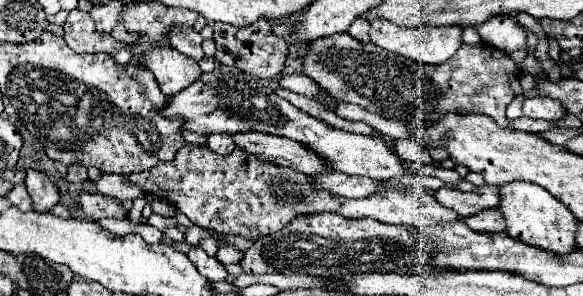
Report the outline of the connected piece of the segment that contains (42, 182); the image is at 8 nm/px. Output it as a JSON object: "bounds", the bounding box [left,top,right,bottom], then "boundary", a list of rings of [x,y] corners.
{"bounds":[25,169,59,213],"boundary":[[[29,169],[27,179],[25,179],[25,187],[27,187],[27,193],[33,201],[33,211],[37,211],[37,213],[51,211],[59,203],[59,191],[49,181],[49,177],[45,173]]]}

